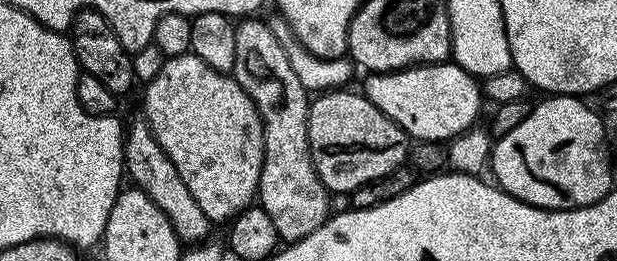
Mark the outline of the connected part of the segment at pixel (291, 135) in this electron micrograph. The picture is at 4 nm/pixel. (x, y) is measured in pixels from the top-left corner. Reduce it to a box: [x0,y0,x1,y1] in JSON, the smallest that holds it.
[233,17,332,244]

